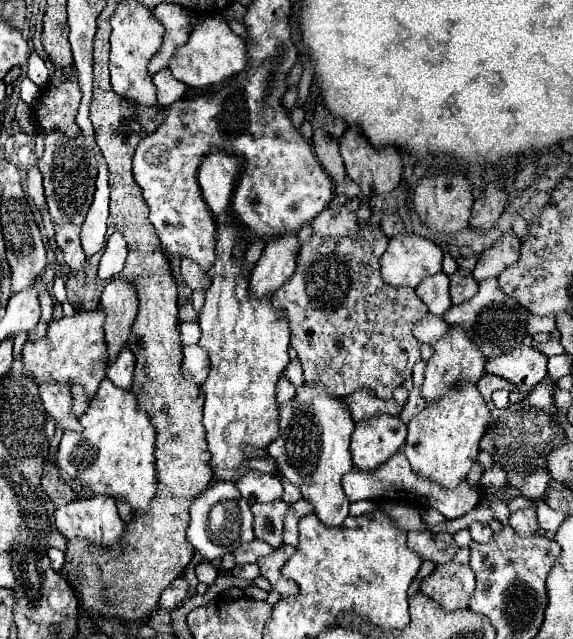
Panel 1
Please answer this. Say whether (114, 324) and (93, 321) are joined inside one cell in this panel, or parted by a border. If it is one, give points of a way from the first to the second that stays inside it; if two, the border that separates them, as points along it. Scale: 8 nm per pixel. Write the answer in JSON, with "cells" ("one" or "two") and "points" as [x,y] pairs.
{"cells":"two","points":[[100,306],[104,309],[106,315],[103,329],[107,348],[108,365]]}

